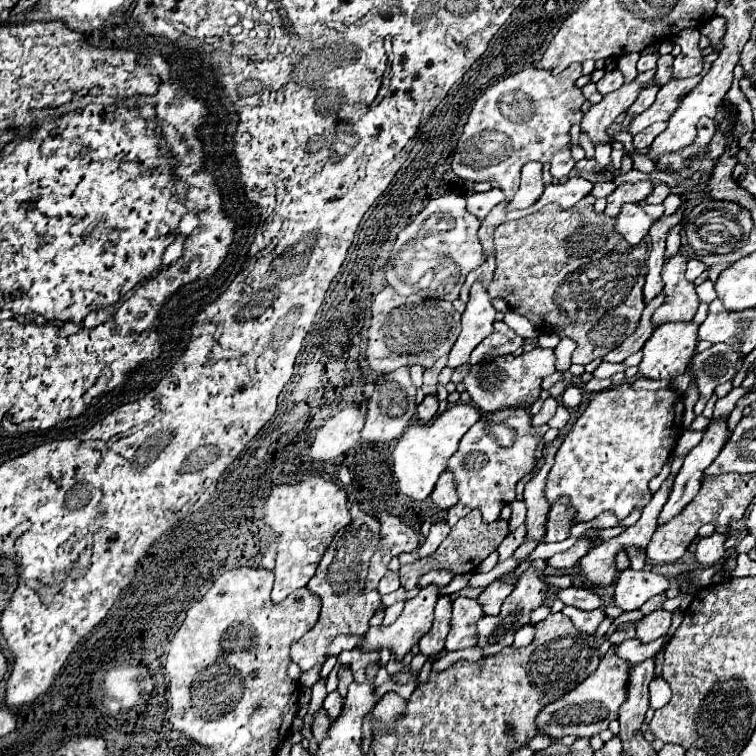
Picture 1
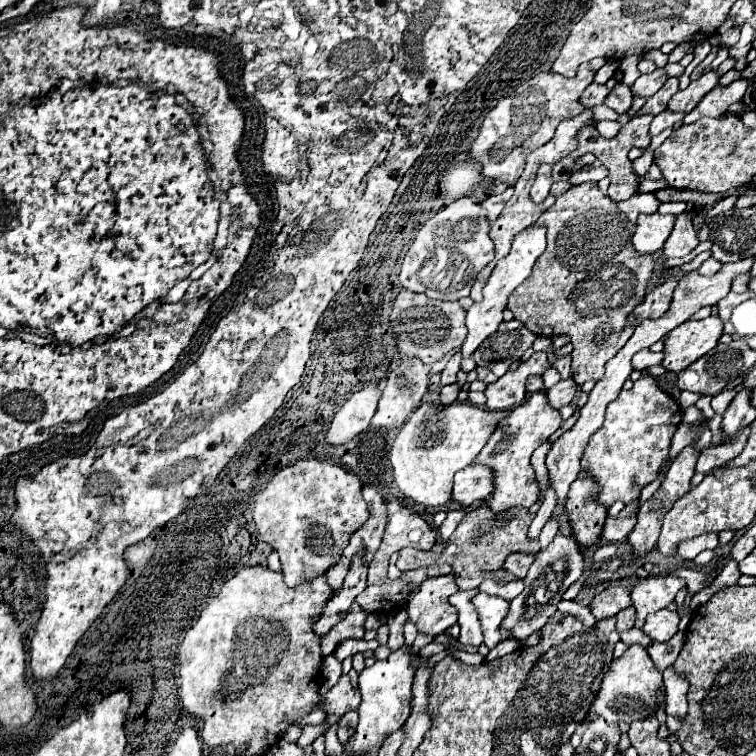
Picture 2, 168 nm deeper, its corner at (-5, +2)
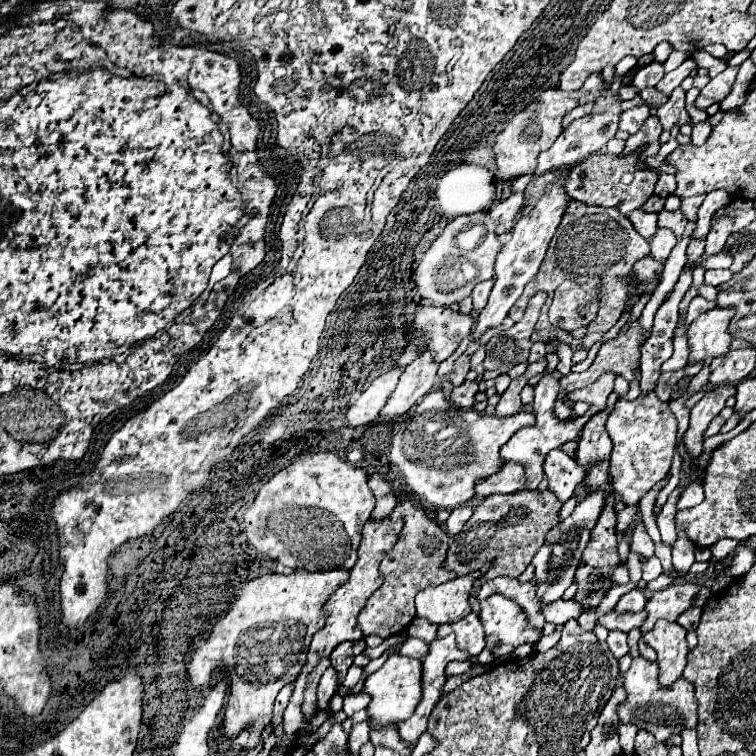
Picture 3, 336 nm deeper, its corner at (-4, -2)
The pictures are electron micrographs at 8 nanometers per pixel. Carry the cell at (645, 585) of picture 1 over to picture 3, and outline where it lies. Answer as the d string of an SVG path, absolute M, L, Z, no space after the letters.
M671 584L659 592L655 592L647 600L647 620L641 624L641 632L649 632L659 618L675 622L681 612L691 608L691 600L697 594L697 584Z

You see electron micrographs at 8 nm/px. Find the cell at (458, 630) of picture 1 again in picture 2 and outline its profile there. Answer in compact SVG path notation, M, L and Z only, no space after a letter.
M476 594L472 604L478 610L480 622L482 622L482 632L484 632L484 644L488 648L494 648L506 638L512 638L512 632L502 628L502 620L508 614L510 602L504 598L488 596L488 594Z

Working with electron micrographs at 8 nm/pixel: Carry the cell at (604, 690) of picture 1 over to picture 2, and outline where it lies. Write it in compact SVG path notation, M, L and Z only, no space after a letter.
M634 644L630 646L622 658L612 662L612 672L608 672L608 676L604 678L604 684L598 692L598 698L594 700L588 720L592 720L592 716L604 716L604 720L608 720L608 724L620 724L620 722L634 722L634 720L646 720L650 716L656 714L658 710L658 700L656 700L656 692L664 690L662 684L662 672L654 666L654 662L650 660L648 652Z

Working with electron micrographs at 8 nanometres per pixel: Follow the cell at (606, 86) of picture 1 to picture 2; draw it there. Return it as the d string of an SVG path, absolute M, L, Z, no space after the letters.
M616 84L616 88L608 94L604 104L618 114L626 114L632 108L632 90L626 84Z

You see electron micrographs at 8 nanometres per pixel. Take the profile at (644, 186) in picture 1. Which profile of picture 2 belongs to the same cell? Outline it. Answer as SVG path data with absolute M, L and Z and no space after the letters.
M636 194L618 204L618 208L628 216L628 220L632 220L632 224L636 224L640 214L654 214L658 206L660 202L656 200L654 194Z

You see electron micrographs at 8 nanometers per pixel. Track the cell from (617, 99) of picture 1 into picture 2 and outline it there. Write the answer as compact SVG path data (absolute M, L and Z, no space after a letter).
M658 68L658 70L654 70L652 74L644 74L644 76L640 76L640 78L634 82L632 94L634 94L634 96L642 96L642 98L650 98L652 94L656 94L656 92L664 86L664 82L666 82L668 78L670 78L670 76L666 74L664 68Z

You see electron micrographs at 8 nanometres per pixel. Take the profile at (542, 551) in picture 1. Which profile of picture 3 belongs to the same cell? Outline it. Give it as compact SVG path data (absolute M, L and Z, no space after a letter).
M475 612L465 616L463 620L453 624L453 632L457 636L457 646L461 650L467 650L471 656L479 656L485 648L485 632L481 626L481 620Z

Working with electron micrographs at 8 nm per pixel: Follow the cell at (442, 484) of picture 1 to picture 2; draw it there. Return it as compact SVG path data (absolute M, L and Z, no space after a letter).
M472 464L454 476L454 500L472 506L476 500L484 500L494 490L494 470L482 464Z

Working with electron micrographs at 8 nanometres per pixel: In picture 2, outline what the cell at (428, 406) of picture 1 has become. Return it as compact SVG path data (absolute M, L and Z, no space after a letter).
M450 384L450 386L444 386L444 388L440 390L440 402L442 402L442 406L448 406L448 404L456 402L456 398L458 398L460 390L462 390L462 388L460 388L458 384Z

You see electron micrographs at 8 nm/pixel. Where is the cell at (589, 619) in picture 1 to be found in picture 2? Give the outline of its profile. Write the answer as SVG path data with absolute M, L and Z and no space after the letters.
M608 618L608 620L600 620L596 626L610 642L610 646L614 646L620 640L620 634L616 632L616 618Z

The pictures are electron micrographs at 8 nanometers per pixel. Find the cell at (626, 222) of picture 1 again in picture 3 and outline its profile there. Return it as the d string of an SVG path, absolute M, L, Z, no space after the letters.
M657 228L655 236L649 240L649 246L651 246L651 252L649 254L655 260L665 262L675 244L677 244L677 238L675 238L675 234L669 228Z

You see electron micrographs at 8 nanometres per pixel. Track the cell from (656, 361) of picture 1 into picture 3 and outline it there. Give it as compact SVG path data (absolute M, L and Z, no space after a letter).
M713 308L701 314L689 328L687 328L687 342L689 342L689 364L701 364L707 358L725 356L729 352L731 334L727 330L731 320L731 310Z

